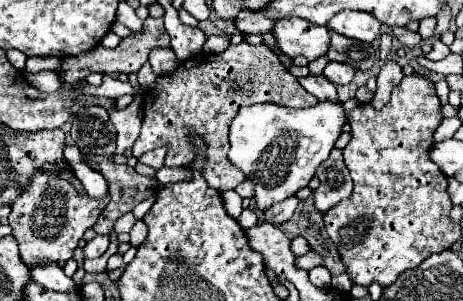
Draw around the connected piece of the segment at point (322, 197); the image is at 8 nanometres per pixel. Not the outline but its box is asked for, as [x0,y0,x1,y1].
[314,148,352,212]

